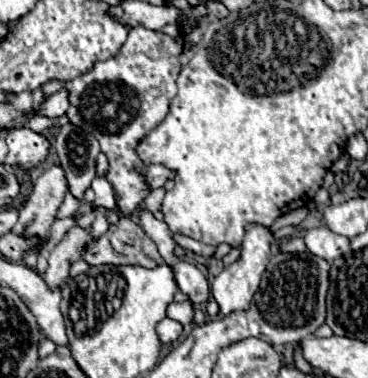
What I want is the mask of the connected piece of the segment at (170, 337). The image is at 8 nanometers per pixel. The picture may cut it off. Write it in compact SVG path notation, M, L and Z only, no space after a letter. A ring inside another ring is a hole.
M165 317L157 325L157 333L159 333L159 339L163 343L175 343L181 337L181 333L183 333L183 325L177 323L177 321L173 321L173 319L169 319L169 317Z

